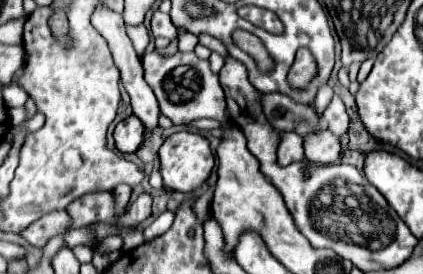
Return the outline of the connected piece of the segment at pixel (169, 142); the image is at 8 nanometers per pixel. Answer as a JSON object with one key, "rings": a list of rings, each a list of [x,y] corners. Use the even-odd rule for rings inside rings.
{"rings":[[[180,130],[180,132],[168,136],[158,154],[160,154],[160,162],[162,162],[160,172],[164,178],[164,186],[174,192],[182,192],[182,194],[194,192],[196,188],[200,188],[208,180],[208,176],[214,168],[214,154],[210,150],[208,140],[200,134],[194,134],[194,132]]]}

